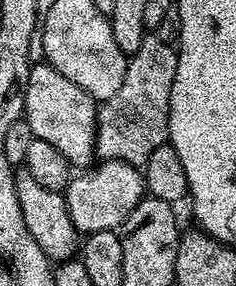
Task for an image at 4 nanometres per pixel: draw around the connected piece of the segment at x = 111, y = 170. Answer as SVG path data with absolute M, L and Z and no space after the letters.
M122 160L101 161L77 174L80 174L77 178L76 175L69 177L68 187L62 193L74 228L84 236L103 230L119 231L126 216L146 196L143 173Z

